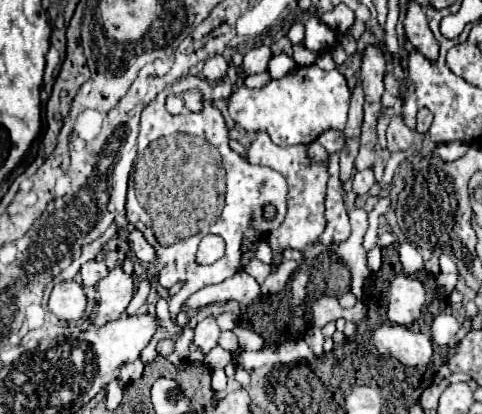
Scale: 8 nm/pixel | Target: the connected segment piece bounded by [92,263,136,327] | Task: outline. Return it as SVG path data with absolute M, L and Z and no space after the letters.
M120 263L104 279L98 281L96 289L100 293L100 301L98 301L96 317L92 319L92 323L100 327L112 319L118 319L124 315L128 303L134 297L136 287L134 287L132 275L126 275L126 271L122 269L122 263Z

